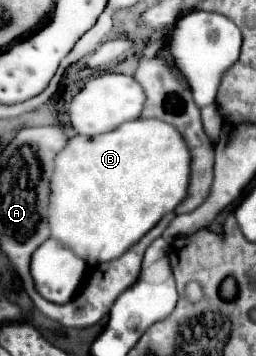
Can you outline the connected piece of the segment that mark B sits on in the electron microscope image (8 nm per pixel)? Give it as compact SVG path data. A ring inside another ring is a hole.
M157 119L127 121L115 131L97 137L71 137L65 149L55 159L53 177L49 183L47 223L51 237L67 245L85 263L103 263L121 257L135 245L153 225L169 211L173 211L187 195L189 185L189 149L181 135L167 123Z

